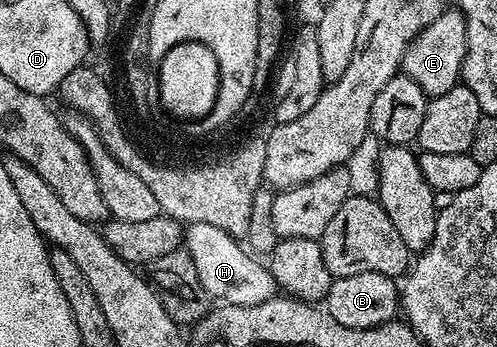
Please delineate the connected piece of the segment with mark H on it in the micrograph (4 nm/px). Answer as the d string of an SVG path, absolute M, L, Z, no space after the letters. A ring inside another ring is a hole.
M214 224L189 225L182 243L193 258L200 287L209 299L221 298L219 301L226 306L249 306L277 297L278 287L267 265L240 245L232 235L222 232L222 228L214 228Z

